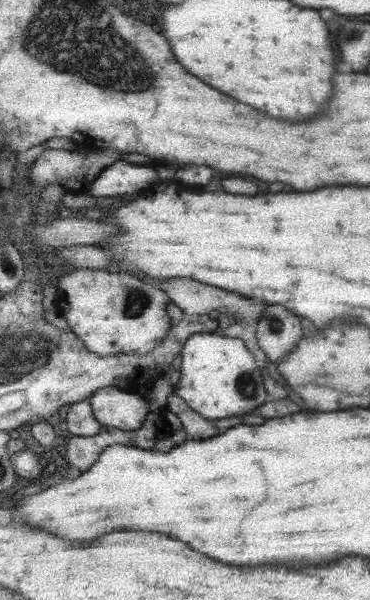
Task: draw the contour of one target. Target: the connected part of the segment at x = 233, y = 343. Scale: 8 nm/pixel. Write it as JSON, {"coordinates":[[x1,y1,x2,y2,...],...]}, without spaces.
{"coordinates":[[212,333,193,334,182,351,183,362,176,393,187,405,207,419,253,413,267,402,267,388,255,355,240,337]]}

